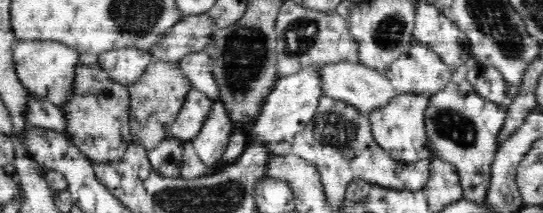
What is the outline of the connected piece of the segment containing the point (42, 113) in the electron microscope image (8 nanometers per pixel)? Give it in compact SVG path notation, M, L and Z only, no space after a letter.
M29 96L28 105L26 105L24 116L26 116L28 126L41 127L44 130L55 130L56 133L64 133L68 136L68 132L66 132L64 115L61 115L60 108L48 99L39 99L39 97L36 99L35 97Z

